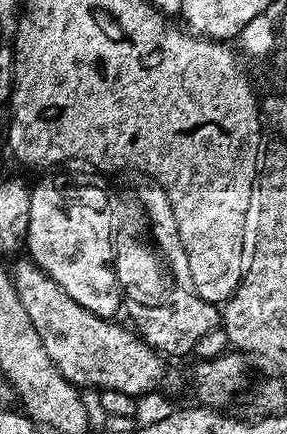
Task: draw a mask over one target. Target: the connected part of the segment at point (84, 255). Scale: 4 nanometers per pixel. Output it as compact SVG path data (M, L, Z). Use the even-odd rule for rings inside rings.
M58 172L47 173L50 174L47 178L33 183L25 253L82 308L98 317L113 319L114 313L124 303L124 289L118 283L117 268L114 267L114 237L108 190L90 174L54 173Z

